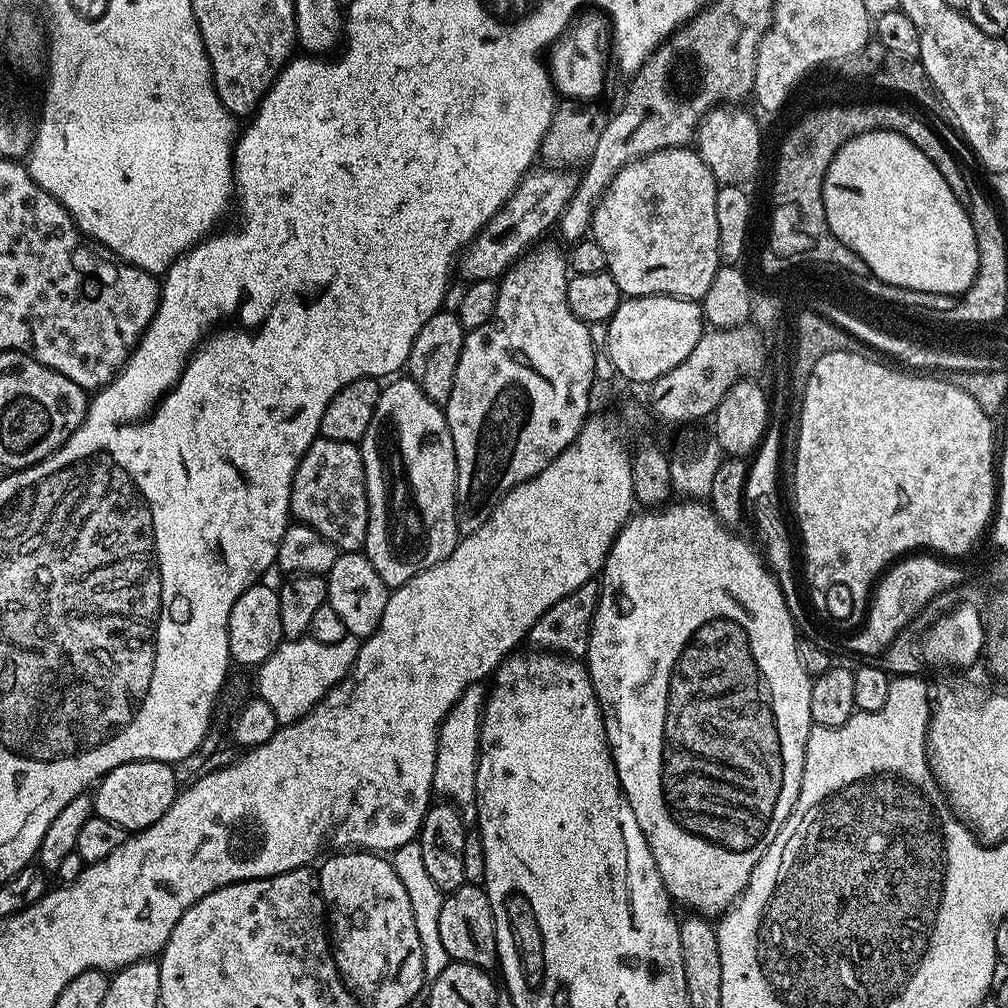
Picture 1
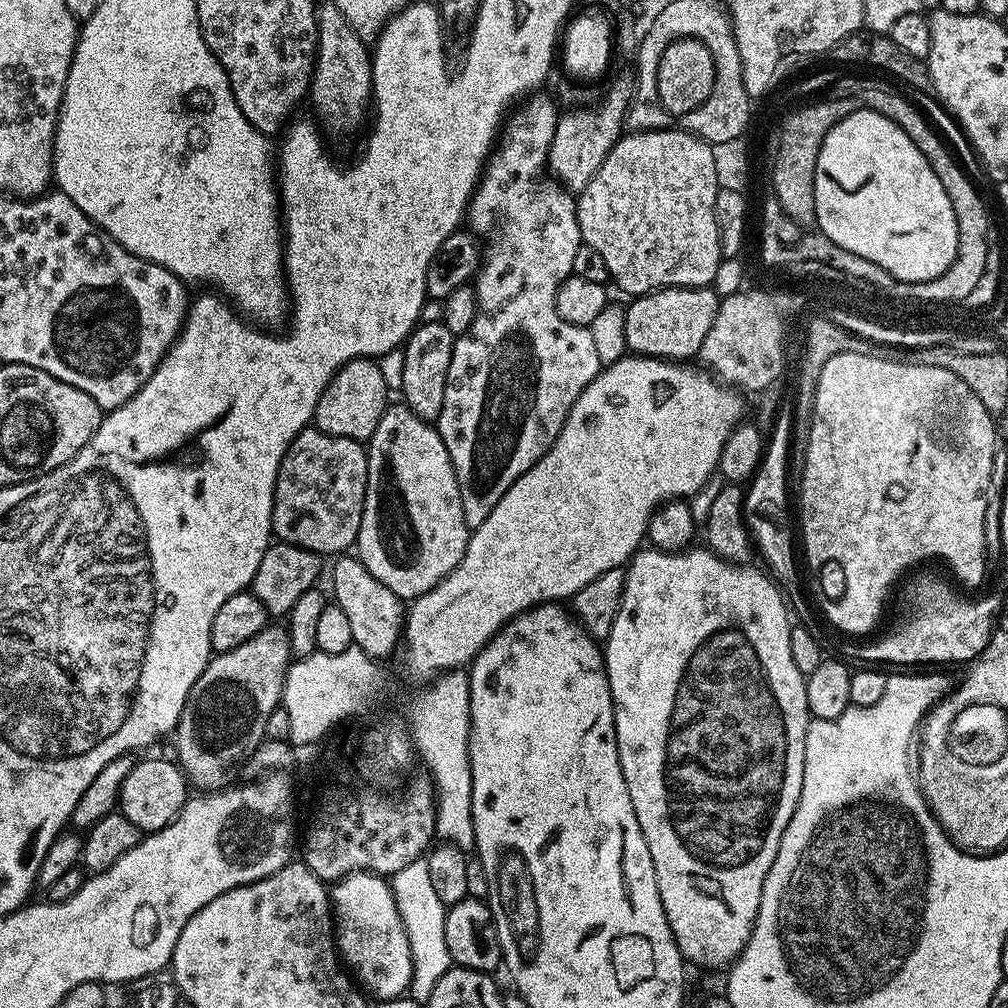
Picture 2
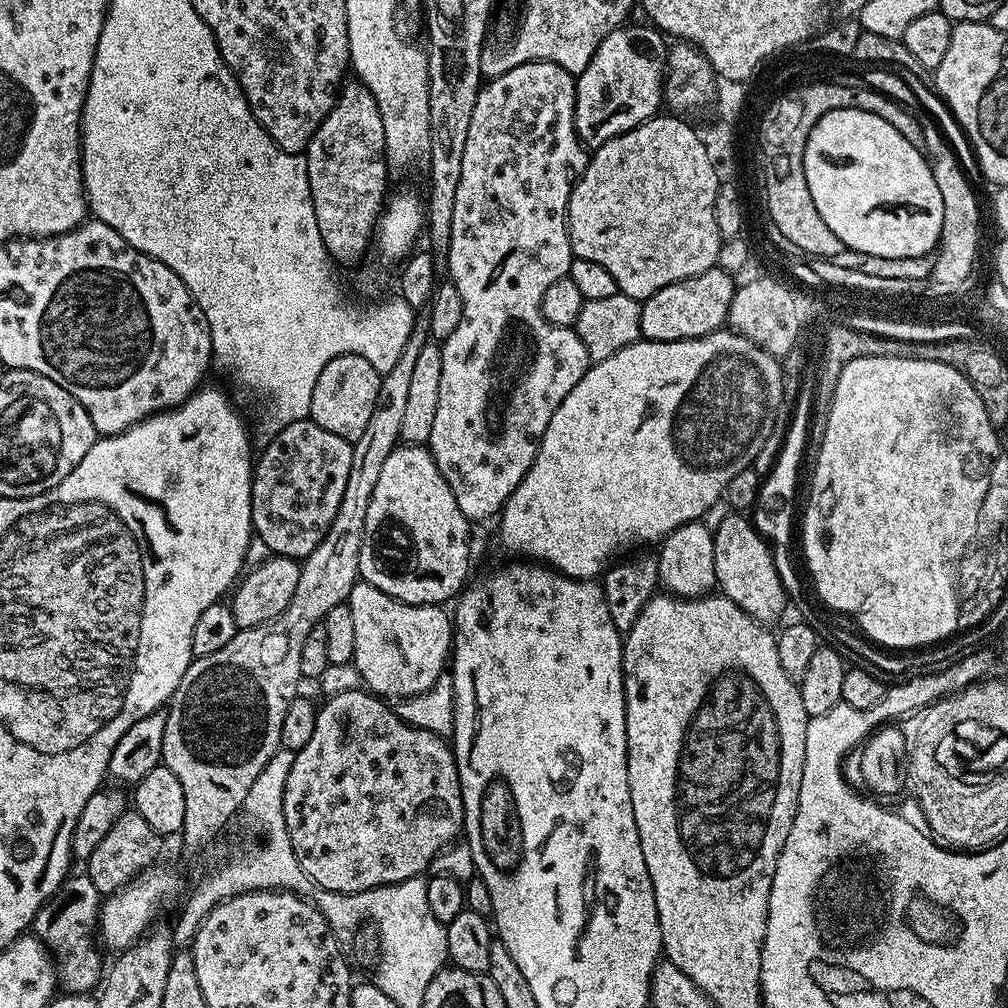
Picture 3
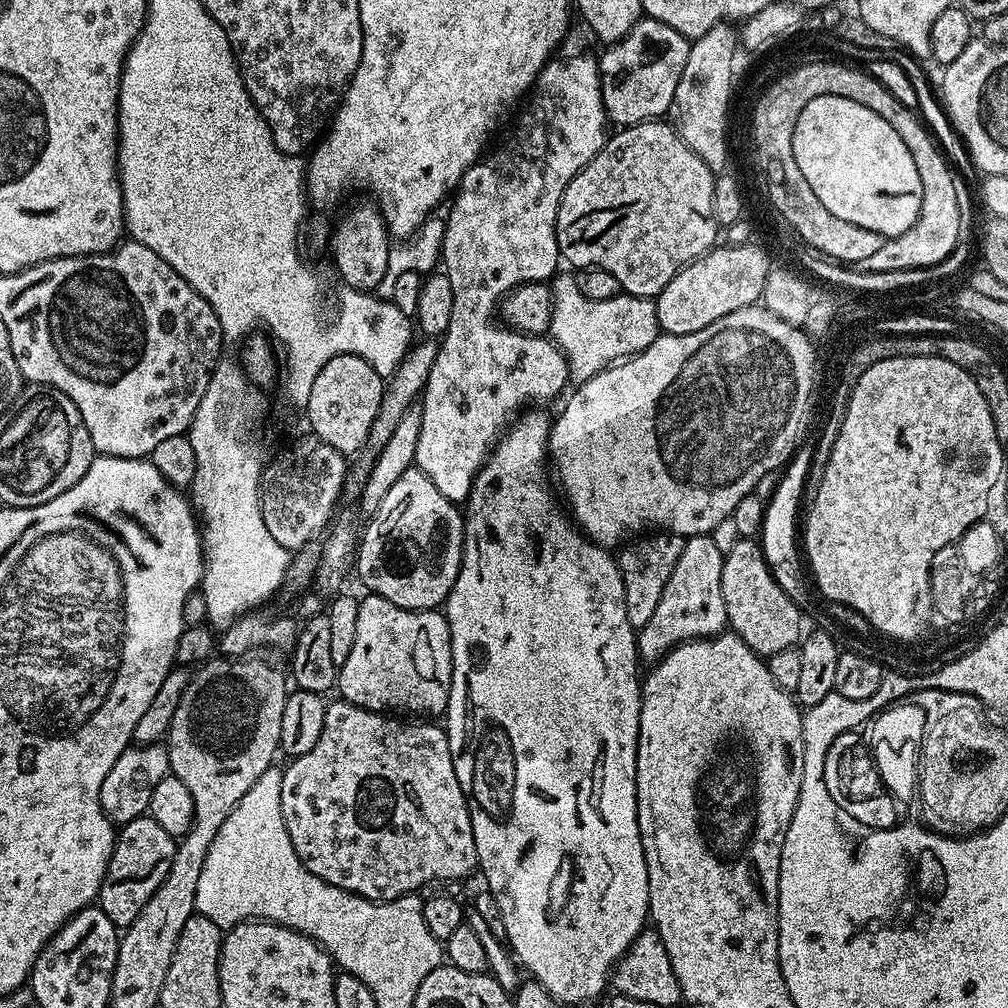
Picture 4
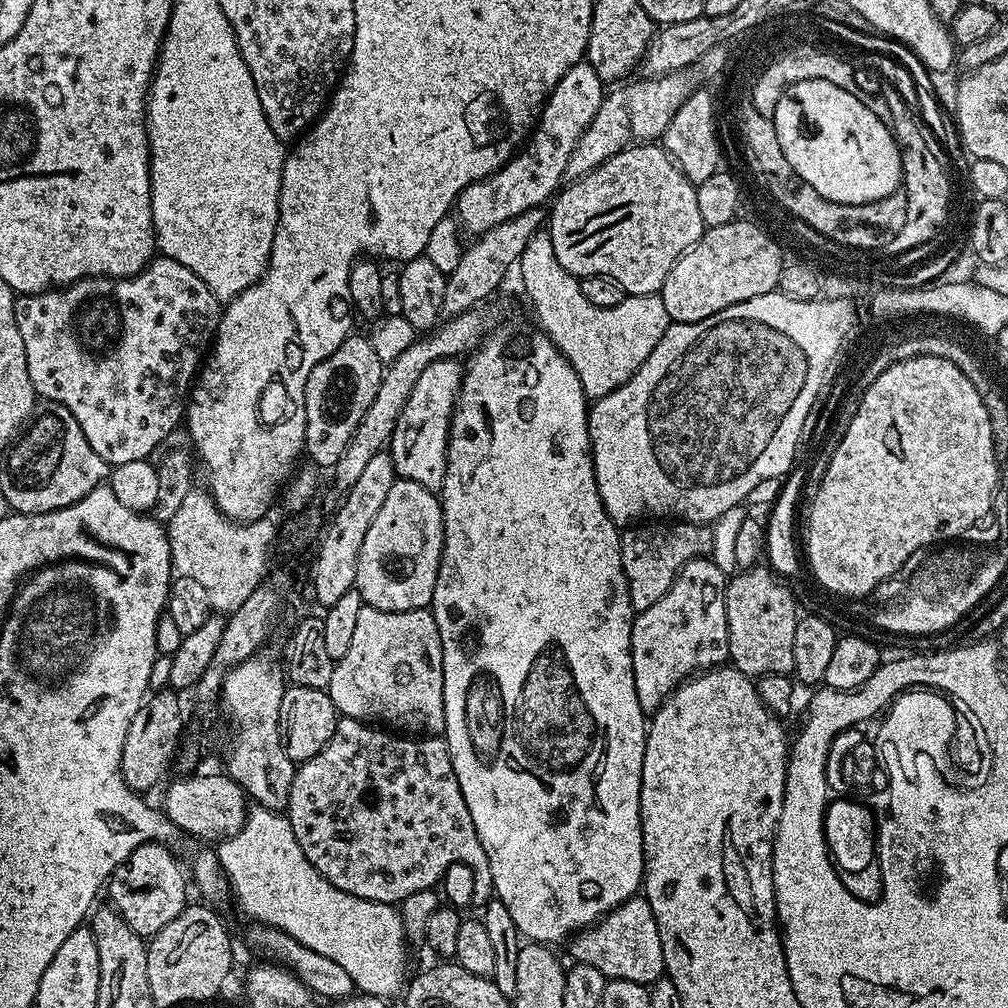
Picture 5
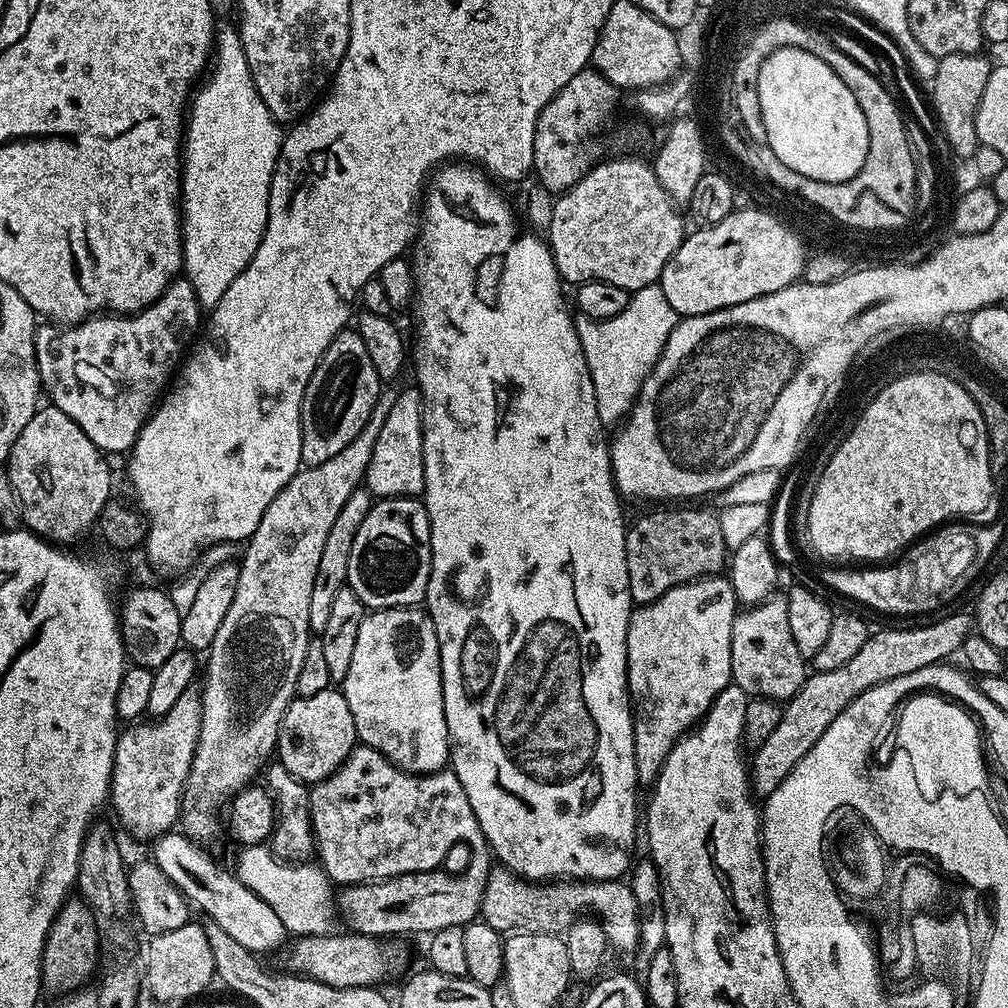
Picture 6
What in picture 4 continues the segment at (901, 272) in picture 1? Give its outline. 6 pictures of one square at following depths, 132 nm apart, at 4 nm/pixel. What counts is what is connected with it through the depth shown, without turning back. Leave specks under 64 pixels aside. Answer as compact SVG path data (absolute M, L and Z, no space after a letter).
M837 96L814 98L813 101L806 102L806 106L802 106L802 112L798 114L798 122L794 126L792 142L794 162L798 162L798 167L806 182L810 184L810 189L814 190L818 201L822 202L826 210L830 214L834 214L834 218L842 218L842 222L854 222L854 226L874 230L885 238L901 236L906 230L910 230L910 226L914 226L914 222L919 218L922 210L922 182L918 179L914 158L910 158L910 150L906 150L906 145L902 143L902 138L898 138L894 126L890 126L890 122L885 122L883 118L878 118L878 114L874 114L874 110L870 110L866 106L858 106L858 102L850 102L850 98L838 98Z

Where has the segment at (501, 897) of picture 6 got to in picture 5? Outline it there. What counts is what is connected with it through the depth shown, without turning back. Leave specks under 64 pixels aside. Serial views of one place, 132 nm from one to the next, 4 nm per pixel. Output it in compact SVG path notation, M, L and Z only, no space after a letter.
M640 894L613 908L595 924L577 931L571 937L571 944L573 961L594 966L594 970L602 970L608 980L625 980L651 986L665 975L658 922L650 902Z

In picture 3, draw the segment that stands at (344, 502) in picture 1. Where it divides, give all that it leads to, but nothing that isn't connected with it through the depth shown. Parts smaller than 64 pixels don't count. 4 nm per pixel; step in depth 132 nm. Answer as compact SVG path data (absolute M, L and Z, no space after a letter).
M311 418L295 420L283 425L275 436L267 441L264 453L259 453L252 473L252 526L255 535L267 546L269 553L277 556L303 558L309 556L322 542L338 506L342 506L342 494L346 491L346 478L350 475L350 458L353 445L322 430Z

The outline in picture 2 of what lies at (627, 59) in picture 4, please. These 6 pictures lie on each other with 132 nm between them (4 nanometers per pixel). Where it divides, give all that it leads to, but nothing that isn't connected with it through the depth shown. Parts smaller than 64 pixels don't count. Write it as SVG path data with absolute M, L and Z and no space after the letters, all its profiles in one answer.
M618 80L609 88L596 112L590 110L591 108L574 108L565 111L566 114L559 115L554 130L554 142L550 142L547 171L553 172L551 175L562 188L578 194L601 168L605 155L609 153L623 133L632 94L631 83Z

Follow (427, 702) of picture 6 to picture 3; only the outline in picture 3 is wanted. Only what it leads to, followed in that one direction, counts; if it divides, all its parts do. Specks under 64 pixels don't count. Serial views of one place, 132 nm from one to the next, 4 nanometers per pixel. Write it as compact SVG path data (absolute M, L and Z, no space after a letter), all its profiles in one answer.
M357 582L350 590L347 601L350 615L354 618L355 663L363 687L372 695L381 698L396 696L397 701L417 696L440 676L445 675L446 665L452 651L454 624L443 611L434 604L407 604L394 599L390 594Z

